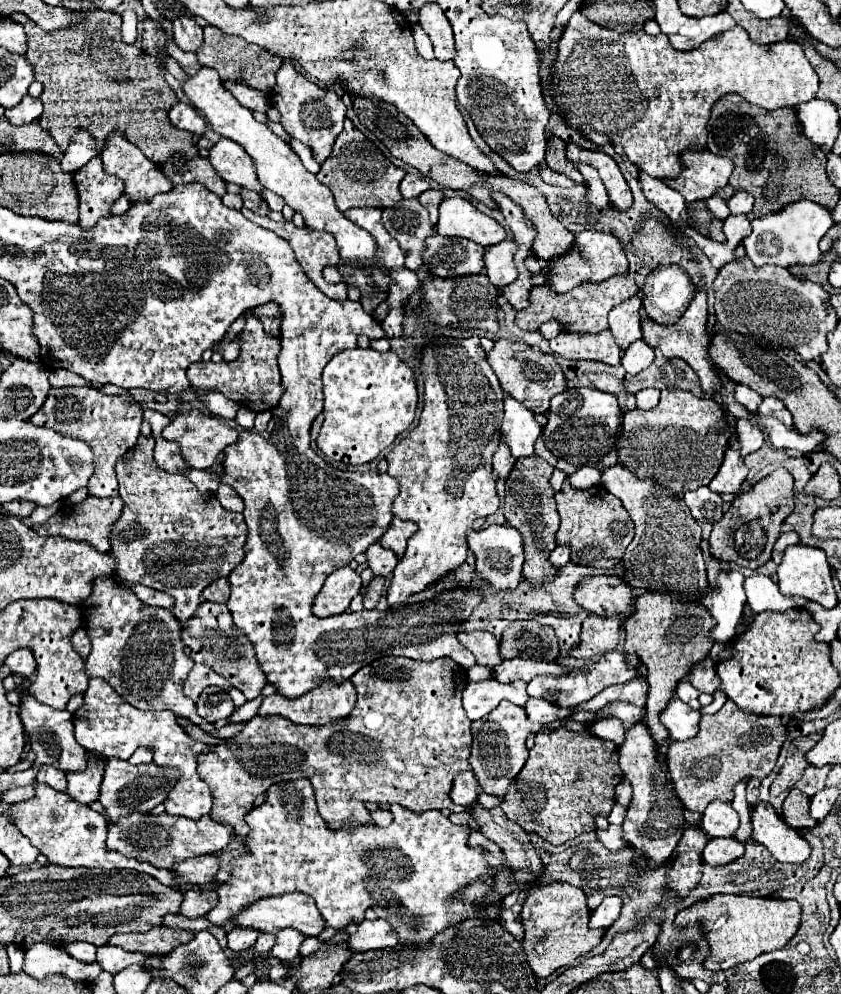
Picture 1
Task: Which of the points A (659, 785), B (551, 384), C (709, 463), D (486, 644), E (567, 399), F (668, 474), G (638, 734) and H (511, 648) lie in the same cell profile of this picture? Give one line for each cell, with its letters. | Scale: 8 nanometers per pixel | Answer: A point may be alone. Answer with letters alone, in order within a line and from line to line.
A G
B
C F
D
E
H

